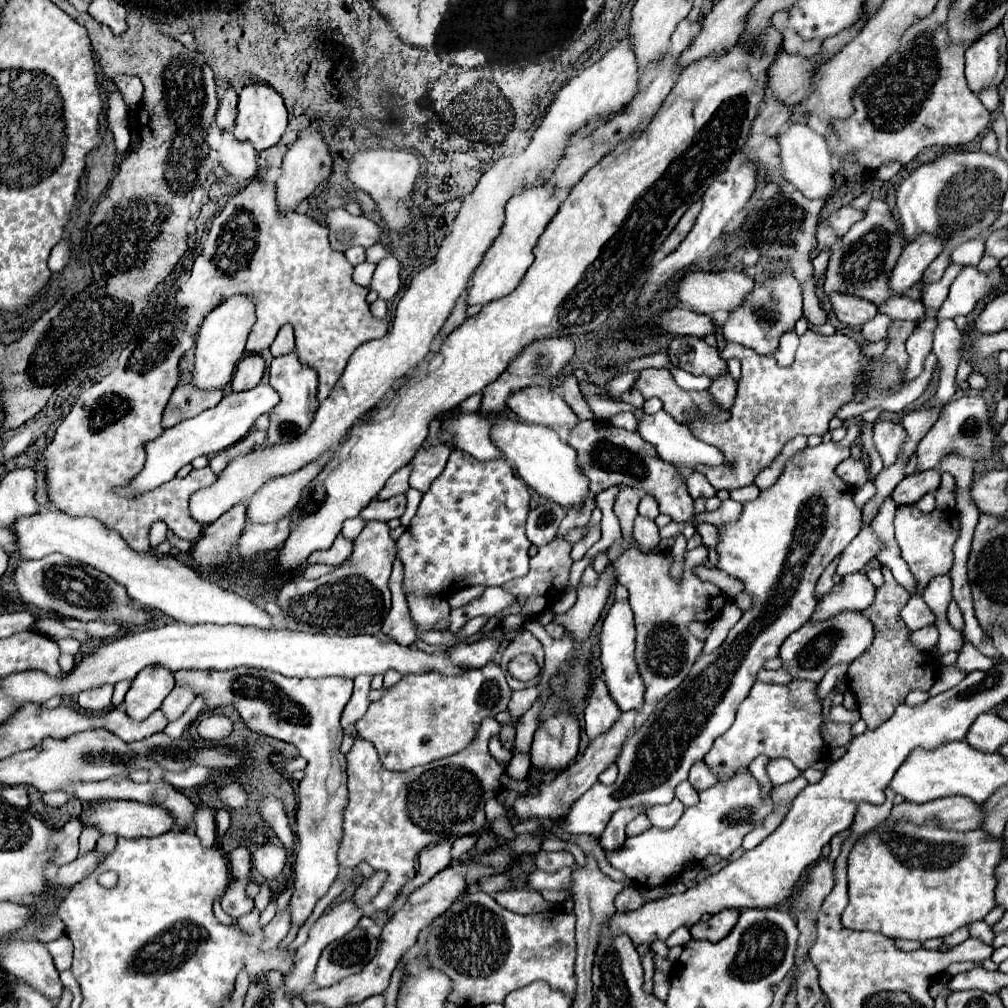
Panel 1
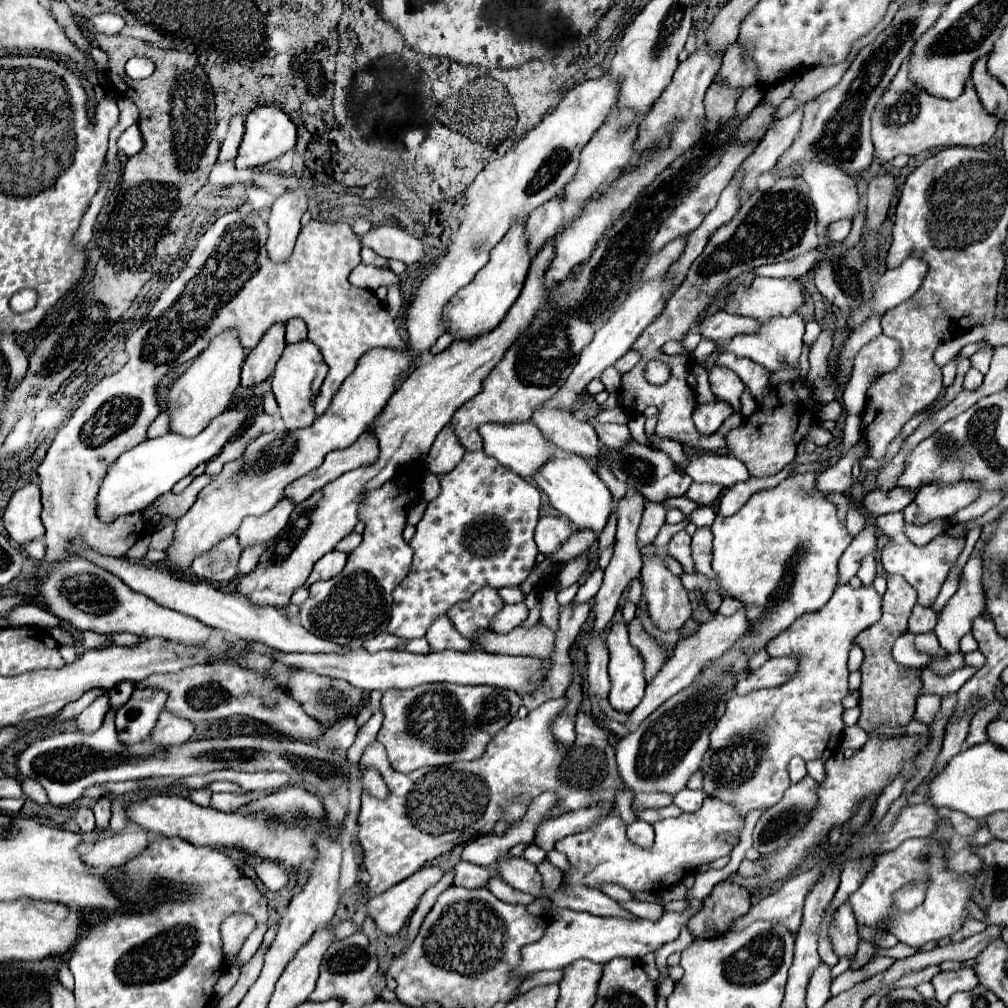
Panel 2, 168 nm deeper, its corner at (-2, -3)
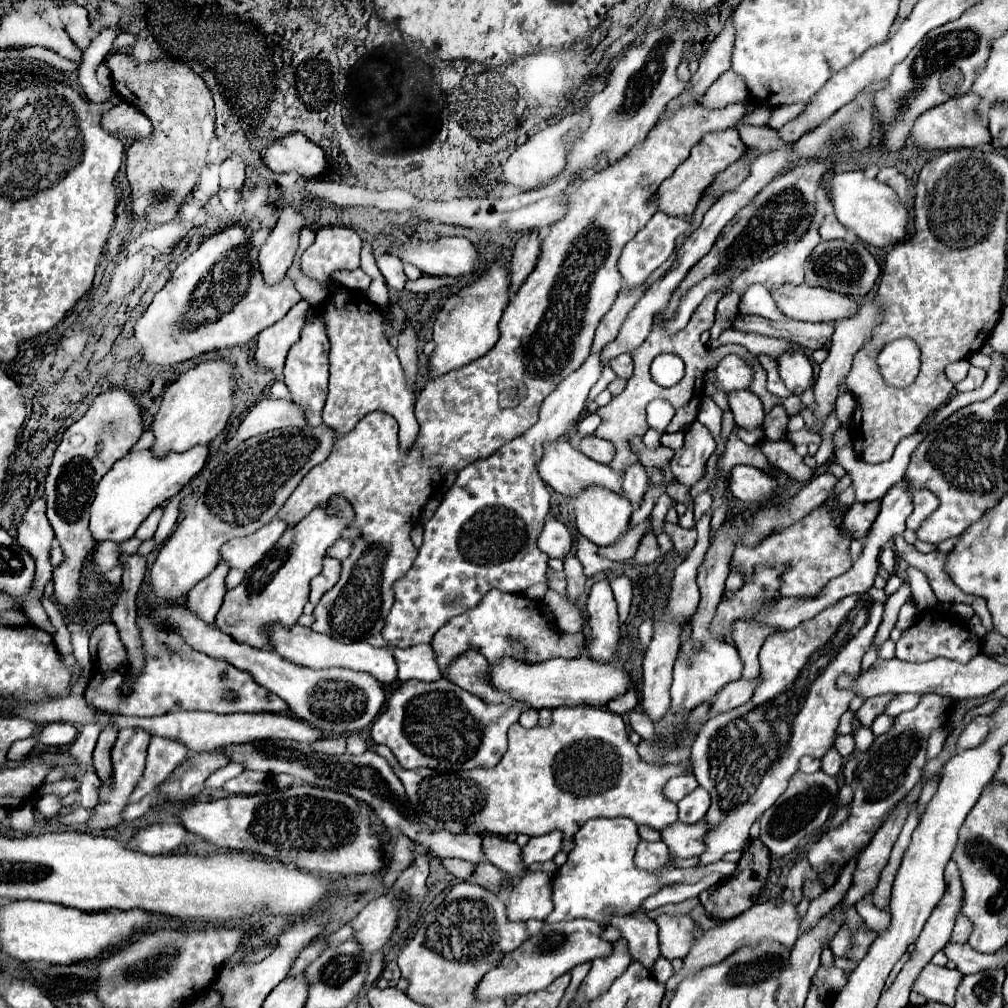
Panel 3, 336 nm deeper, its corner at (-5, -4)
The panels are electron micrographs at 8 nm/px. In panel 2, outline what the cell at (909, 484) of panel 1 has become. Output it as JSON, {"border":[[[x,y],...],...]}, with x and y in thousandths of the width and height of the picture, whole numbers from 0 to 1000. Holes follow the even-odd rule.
{"border":[[[886,483],[884,487],[864,487],[854,495],[854,505],[856,509],[872,513],[876,509],[896,507],[906,495],[908,489],[894,483]]]}

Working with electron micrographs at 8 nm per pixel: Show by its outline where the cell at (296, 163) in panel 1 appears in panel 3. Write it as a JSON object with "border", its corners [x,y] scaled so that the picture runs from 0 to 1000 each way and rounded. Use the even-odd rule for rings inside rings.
{"border":[[[284,204],[278,208],[276,220],[256,254],[260,274],[266,282],[274,282],[276,278],[280,278],[280,274],[284,274],[286,266],[292,260],[300,226],[302,214],[294,204]]]}

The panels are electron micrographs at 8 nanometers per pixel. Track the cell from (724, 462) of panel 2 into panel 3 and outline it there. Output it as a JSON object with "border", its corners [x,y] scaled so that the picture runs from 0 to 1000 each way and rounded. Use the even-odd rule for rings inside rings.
{"border":[[[728,462],[722,472],[724,488],[736,498],[760,498],[770,490],[770,476],[748,462]]]}

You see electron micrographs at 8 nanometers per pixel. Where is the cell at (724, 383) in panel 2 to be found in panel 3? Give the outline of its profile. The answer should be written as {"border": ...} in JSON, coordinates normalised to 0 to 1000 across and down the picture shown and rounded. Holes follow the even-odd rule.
{"border":[[[726,387],[722,391],[722,401],[724,401],[724,407],[728,409],[728,417],[734,425],[746,427],[750,423],[756,423],[756,417],[758,417],[756,399],[744,387]]]}

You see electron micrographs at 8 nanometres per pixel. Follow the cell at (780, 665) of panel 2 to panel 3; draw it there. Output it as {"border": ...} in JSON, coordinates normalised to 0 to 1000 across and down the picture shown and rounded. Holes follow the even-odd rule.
{"border":[[[752,671],[752,673],[746,673],[746,675],[734,673],[734,675],[720,679],[720,683],[716,683],[716,687],[712,687],[710,694],[706,696],[706,708],[708,706],[722,706],[722,704],[742,696],[754,677],[756,677],[756,673]]]}

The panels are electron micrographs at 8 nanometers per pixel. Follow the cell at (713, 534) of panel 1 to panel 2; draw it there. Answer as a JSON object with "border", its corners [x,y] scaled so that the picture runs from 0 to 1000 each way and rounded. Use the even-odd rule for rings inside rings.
{"border":[[[691,503],[686,511],[684,511],[686,519],[689,519],[691,523],[703,523],[709,515],[709,507],[705,503]]]}

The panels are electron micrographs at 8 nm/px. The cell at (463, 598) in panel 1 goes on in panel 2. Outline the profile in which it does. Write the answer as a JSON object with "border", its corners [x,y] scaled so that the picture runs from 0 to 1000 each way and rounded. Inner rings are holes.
{"border":[[[479,582],[467,594],[447,602],[443,606],[443,612],[449,618],[449,622],[457,626],[459,632],[471,638],[477,626],[485,626],[489,612],[499,604],[499,600],[501,598],[491,584]]]}

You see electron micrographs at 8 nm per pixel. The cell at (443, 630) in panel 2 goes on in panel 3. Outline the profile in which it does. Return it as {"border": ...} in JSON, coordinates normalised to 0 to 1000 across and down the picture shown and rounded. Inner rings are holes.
{"border":[[[462,645],[458,651],[452,651],[452,655],[448,655],[448,659],[440,667],[440,673],[448,675],[464,687],[470,687],[472,690],[478,690],[478,694],[482,696],[510,698],[512,694],[506,694],[506,690],[498,690],[498,687],[490,687],[490,683],[486,683],[482,665],[484,655],[474,645]]]}

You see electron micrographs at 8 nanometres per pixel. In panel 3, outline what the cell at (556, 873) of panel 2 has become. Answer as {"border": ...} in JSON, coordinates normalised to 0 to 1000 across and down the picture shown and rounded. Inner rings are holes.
{"border":[[[522,865],[502,893],[502,903],[506,913],[542,913],[542,909],[550,903],[548,869],[542,865]]]}

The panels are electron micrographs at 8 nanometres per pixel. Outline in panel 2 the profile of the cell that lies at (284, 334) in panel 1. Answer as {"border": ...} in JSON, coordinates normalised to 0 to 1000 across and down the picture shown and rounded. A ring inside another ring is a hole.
{"border":[[[297,314],[285,318],[285,342],[301,338],[301,336],[305,336],[305,322],[303,322],[303,318],[297,316]]]}

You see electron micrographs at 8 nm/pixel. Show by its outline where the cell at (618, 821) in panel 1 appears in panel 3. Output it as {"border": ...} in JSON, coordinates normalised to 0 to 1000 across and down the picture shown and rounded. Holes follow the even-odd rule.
{"border":[[[669,770],[669,772],[665,772],[663,776],[661,776],[661,780],[657,782],[657,788],[663,792],[663,794],[667,794],[667,796],[675,796],[683,786],[687,786],[688,782],[692,780],[692,776],[688,774],[688,770]]]}

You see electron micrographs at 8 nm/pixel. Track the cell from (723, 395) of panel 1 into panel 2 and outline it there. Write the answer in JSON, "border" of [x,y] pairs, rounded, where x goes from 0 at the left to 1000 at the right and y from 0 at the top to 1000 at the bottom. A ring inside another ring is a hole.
{"border":[[[709,398],[709,400],[699,400],[699,402],[693,402],[688,410],[688,418],[689,418],[689,424],[695,432],[705,432],[709,430],[715,420],[727,410],[725,402],[719,400],[719,398]]]}

